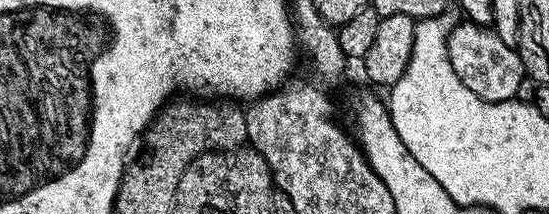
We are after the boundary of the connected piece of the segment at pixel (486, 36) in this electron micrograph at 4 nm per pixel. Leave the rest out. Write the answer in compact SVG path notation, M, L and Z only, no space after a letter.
M470 22L462 23L454 27L448 40L448 56L455 74L485 102L512 101L525 76L520 53L514 47L504 44L492 29Z

